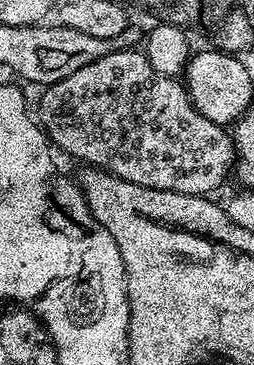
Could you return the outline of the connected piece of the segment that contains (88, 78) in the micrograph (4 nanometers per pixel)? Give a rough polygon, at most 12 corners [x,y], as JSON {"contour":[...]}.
{"contour":[[145,51],[47,87],[51,145],[152,190],[209,197],[233,135]]}

